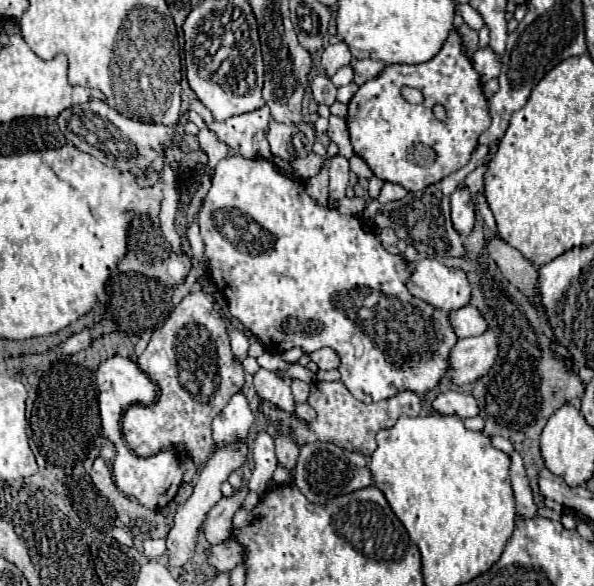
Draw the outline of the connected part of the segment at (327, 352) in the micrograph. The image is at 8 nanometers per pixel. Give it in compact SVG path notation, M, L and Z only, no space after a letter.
M320 348L316 352L310 354L310 360L320 368L320 370L330 370L330 368L338 368L338 356L334 350L330 348Z

